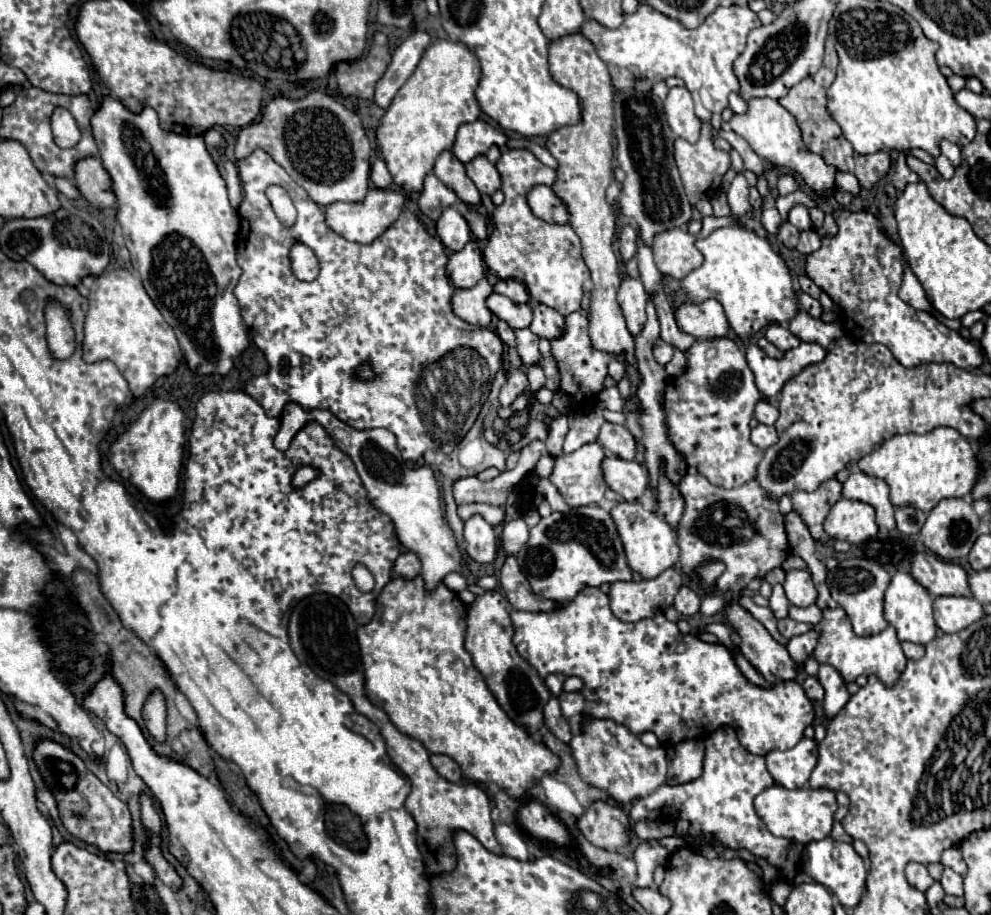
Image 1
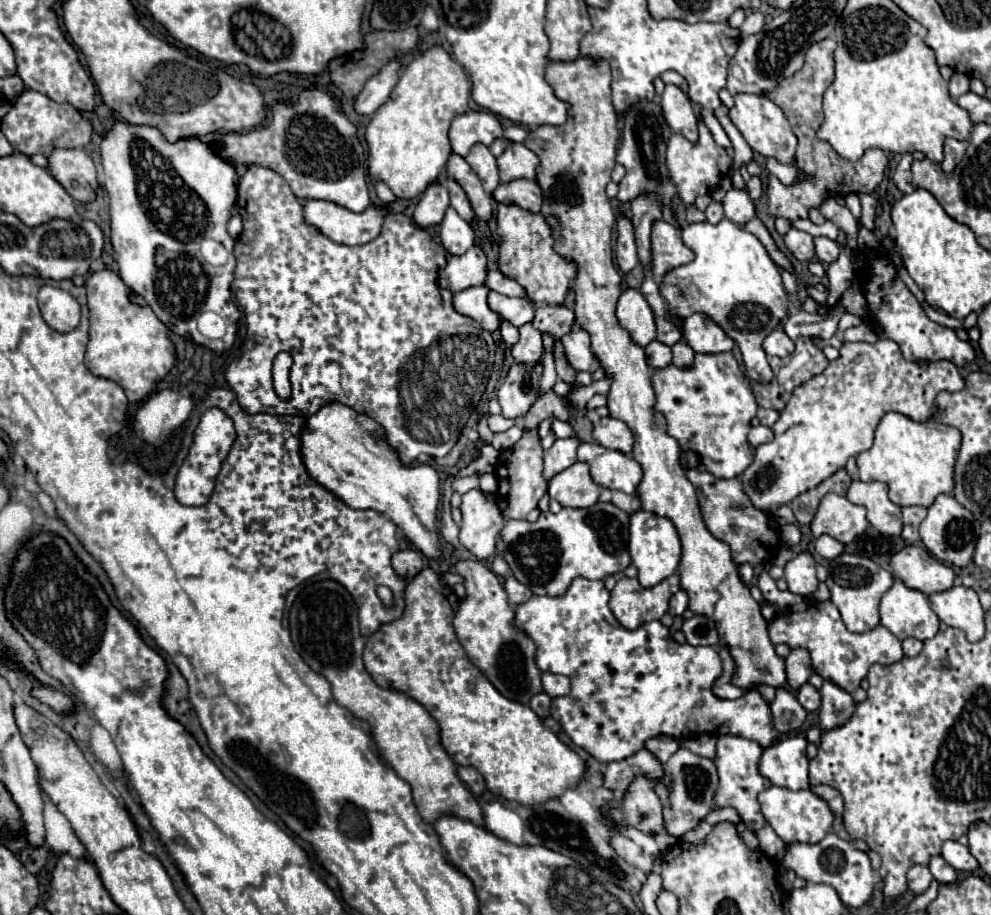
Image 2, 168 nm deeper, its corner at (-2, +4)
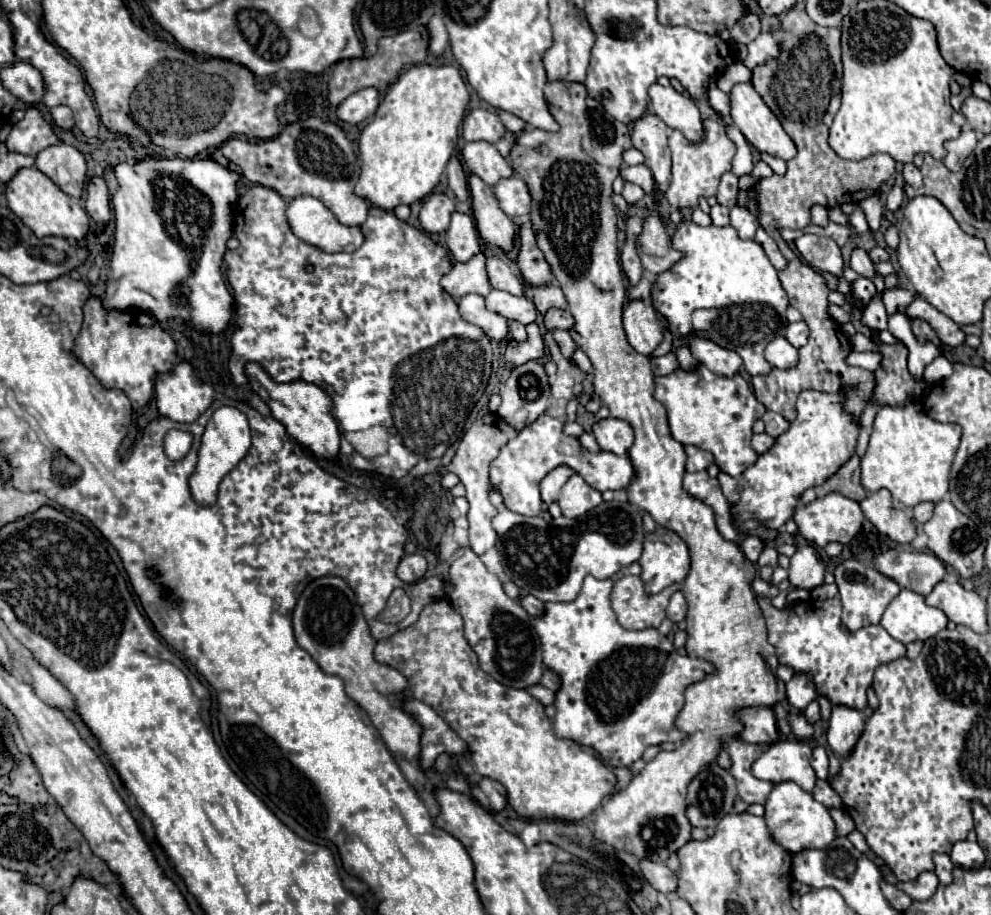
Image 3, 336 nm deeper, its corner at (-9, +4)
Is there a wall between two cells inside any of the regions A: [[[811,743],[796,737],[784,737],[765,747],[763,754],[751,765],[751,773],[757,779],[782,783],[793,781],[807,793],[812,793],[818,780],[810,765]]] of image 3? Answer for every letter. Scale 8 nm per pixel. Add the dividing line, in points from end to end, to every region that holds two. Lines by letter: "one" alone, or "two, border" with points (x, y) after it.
A: one

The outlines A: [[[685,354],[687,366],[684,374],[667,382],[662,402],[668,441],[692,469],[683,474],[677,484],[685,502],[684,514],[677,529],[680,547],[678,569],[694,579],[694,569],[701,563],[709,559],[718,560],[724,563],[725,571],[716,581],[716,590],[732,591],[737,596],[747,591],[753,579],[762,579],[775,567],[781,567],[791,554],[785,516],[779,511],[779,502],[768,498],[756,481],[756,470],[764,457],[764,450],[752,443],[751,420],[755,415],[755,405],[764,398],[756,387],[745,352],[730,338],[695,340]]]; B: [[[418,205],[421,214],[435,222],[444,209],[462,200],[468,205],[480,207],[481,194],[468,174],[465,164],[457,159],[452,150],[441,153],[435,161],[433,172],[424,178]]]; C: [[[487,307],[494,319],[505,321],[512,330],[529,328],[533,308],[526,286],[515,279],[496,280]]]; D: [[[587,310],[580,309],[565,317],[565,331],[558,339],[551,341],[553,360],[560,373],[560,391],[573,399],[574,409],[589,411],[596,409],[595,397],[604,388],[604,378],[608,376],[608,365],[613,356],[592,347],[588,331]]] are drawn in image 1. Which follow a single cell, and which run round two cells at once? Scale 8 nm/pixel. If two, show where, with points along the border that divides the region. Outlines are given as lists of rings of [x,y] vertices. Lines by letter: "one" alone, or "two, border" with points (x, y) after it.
A: two, border (692, 470), (700, 472), (713, 484), (728, 488), (738, 486), (752, 478), (755, 479)
B: two, border (433, 171), (446, 185), (459, 199)
C: two, border (493, 292), (504, 294), (515, 302), (530, 303)
D: one

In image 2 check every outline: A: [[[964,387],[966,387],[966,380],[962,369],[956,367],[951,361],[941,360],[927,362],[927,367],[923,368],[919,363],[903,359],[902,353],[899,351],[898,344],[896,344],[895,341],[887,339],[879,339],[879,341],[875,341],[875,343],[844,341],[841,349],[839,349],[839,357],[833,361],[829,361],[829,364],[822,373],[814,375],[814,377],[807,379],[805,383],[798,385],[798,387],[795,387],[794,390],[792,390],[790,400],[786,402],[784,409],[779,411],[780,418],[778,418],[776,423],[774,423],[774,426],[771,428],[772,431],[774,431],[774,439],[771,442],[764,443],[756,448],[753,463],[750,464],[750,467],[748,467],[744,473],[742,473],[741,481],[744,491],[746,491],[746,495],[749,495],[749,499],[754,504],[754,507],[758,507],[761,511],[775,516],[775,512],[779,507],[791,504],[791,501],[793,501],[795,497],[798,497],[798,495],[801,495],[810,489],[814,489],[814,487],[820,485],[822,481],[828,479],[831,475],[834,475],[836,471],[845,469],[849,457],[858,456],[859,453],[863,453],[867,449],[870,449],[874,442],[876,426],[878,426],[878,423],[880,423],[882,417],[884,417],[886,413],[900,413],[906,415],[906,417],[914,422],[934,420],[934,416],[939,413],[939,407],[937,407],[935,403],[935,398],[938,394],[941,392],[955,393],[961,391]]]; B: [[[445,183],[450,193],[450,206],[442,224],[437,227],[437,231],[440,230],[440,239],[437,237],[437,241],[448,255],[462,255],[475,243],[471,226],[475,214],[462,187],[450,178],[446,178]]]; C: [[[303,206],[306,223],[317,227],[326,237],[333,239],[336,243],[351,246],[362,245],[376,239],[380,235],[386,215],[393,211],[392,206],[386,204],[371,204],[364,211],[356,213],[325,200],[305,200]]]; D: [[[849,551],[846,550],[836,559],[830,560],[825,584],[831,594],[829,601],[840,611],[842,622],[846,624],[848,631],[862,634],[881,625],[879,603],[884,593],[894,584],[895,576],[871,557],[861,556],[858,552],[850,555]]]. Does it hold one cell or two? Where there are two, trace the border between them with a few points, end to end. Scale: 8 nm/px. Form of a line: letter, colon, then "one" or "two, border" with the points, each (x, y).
A: one
B: two, border (450, 206), (460, 215), (470, 222)
C: one
D: one

